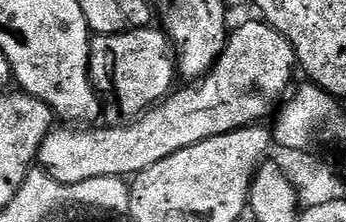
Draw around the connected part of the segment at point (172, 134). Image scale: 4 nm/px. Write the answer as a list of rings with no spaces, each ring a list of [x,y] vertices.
[[[257,21],[258,23],[246,23],[243,27],[238,27],[229,32],[226,40],[226,47],[222,51],[222,55],[217,62],[214,63],[214,68],[210,70],[209,75],[203,75],[201,80],[195,82],[193,85],[186,85],[186,88],[175,90],[173,94],[162,100],[157,107],[150,108],[145,115],[141,116],[137,121],[127,122],[126,127],[98,127],[99,125],[90,125],[85,129],[75,129],[73,126],[63,126],[63,131],[59,129],[51,130],[50,136],[42,143],[42,148],[38,150],[37,162],[40,164],[42,170],[46,171],[53,179],[61,183],[79,183],[80,181],[92,181],[92,177],[112,177],[113,175],[119,177],[133,177],[140,174],[144,169],[148,169],[152,165],[156,165],[156,161],[164,161],[164,157],[172,157],[172,153],[180,153],[180,149],[188,149],[192,145],[200,145],[200,141],[208,141],[212,137],[220,137],[227,135],[233,131],[238,131],[242,127],[252,127],[263,122],[262,118],[265,115],[273,116],[276,108],[291,94],[292,86],[290,82],[294,79],[294,71],[296,72],[296,60],[294,58],[294,47],[286,40],[285,37],[271,27],[265,21]]]

